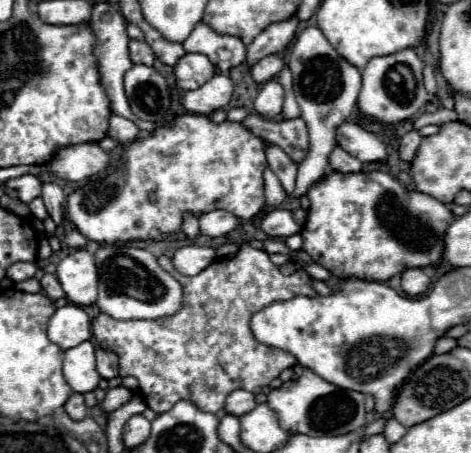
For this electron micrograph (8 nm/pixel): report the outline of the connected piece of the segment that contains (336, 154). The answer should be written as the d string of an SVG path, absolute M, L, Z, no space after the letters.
M339 146L331 152L329 162L331 162L331 168L333 168L335 172L343 172L343 174L347 174L347 172L361 172L361 168L363 168L363 164L361 164L357 158L353 158L351 154L347 154L347 152L345 152L343 148L339 148Z

